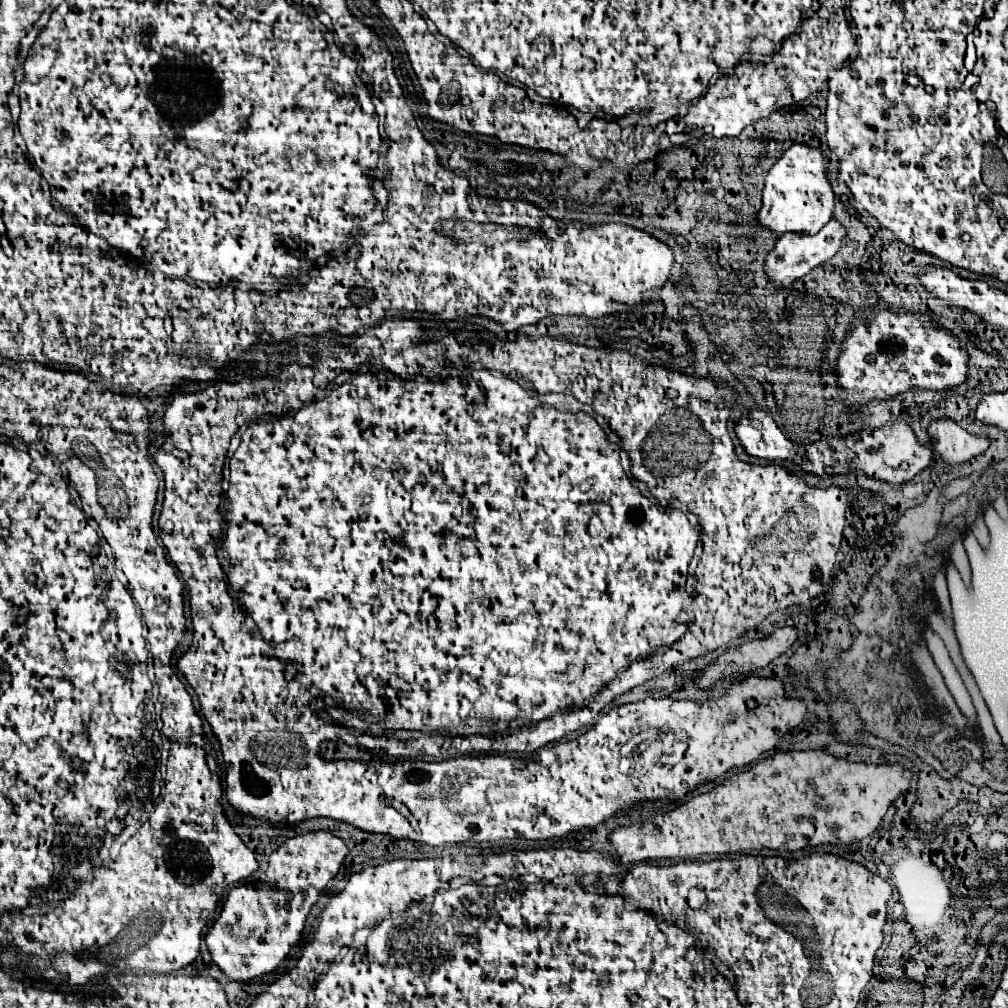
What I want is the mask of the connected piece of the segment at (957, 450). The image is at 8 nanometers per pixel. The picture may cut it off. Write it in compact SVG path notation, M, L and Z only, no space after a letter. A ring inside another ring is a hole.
M942 417L930 423L928 433L932 437L932 447L942 459L950 465L964 463L980 453L984 453L990 445L988 437L978 437L968 433L958 421L950 417Z

